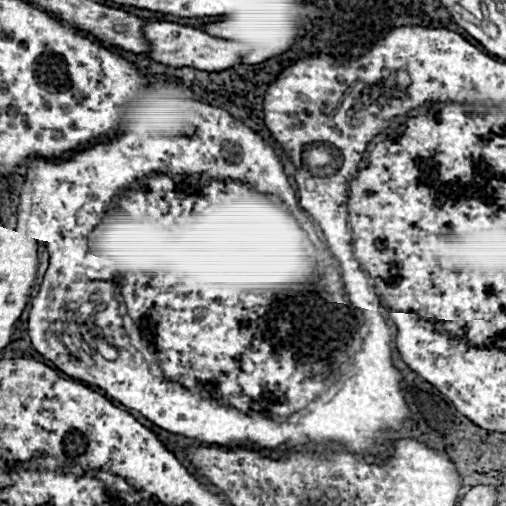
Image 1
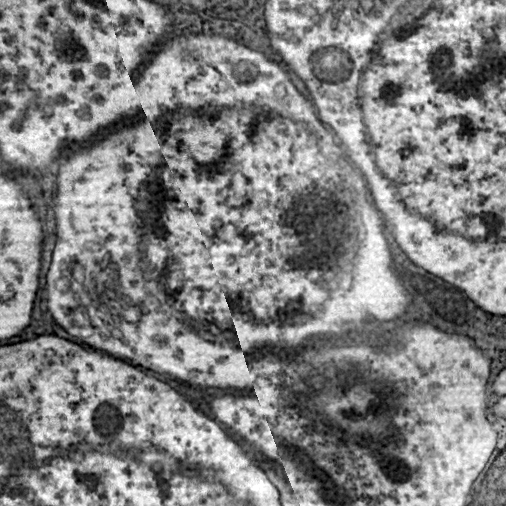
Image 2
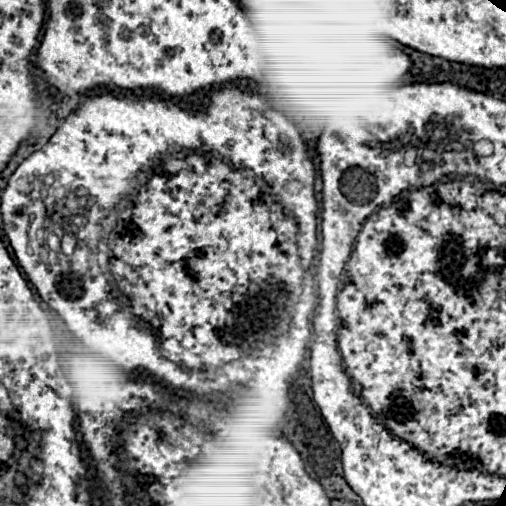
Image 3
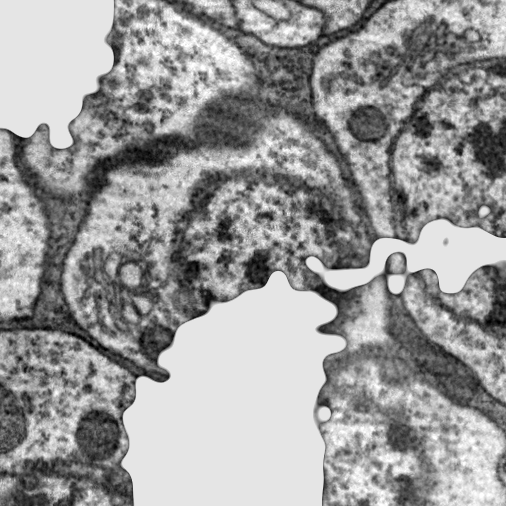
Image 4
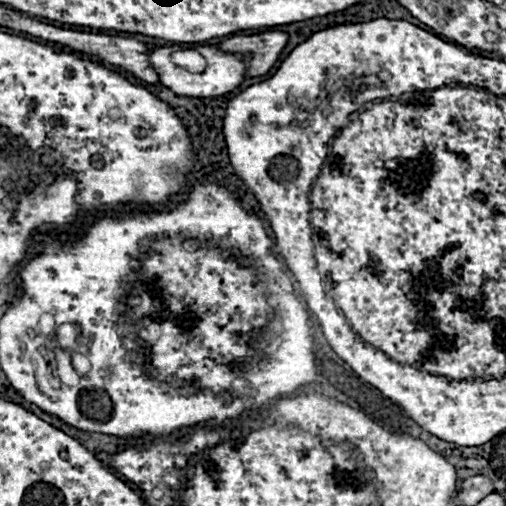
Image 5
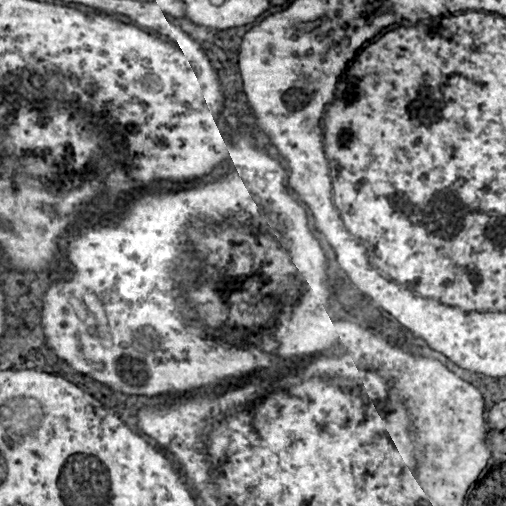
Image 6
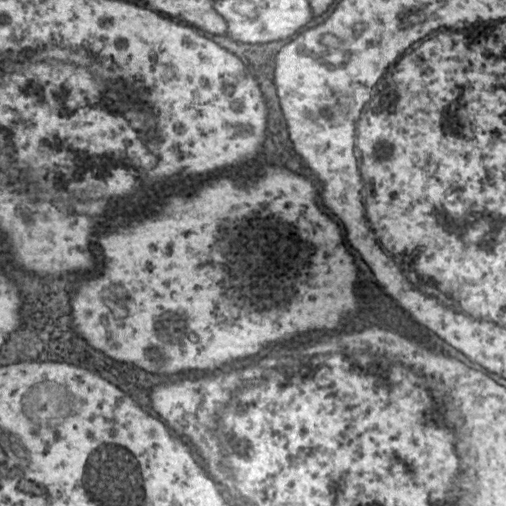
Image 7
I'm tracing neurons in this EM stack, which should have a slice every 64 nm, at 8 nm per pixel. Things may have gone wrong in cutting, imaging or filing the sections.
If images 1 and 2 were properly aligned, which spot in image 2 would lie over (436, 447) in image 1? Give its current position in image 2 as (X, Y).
(456, 337)

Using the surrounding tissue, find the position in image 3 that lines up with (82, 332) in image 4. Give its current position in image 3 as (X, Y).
(6, 238)

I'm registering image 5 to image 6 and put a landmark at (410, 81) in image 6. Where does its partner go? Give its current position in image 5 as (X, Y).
(392, 150)

